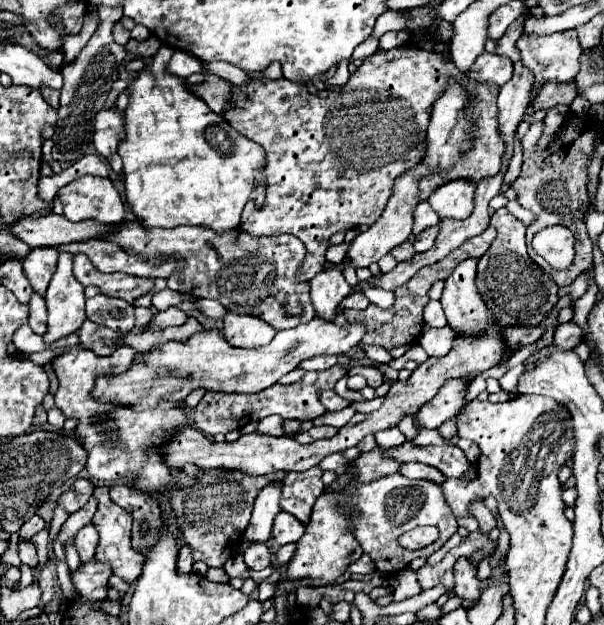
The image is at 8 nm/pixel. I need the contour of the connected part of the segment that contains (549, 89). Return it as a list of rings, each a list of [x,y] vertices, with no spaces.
[[[546,81],[536,99],[528,107],[528,115],[536,113],[538,109],[550,109],[556,105],[570,105],[578,95],[578,87],[574,83],[556,83]]]

